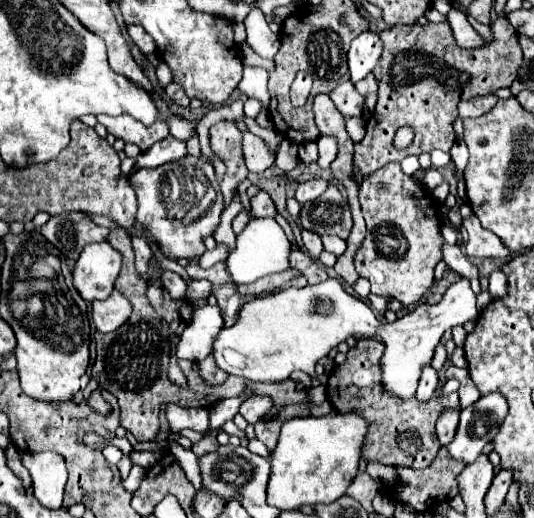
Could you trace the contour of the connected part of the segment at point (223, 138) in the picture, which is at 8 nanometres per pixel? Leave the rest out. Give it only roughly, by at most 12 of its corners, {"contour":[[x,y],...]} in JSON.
{"contour":[[234,123],[210,127],[210,147],[226,165],[224,209],[248,169],[242,133]]}

